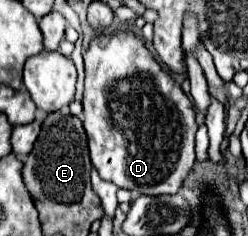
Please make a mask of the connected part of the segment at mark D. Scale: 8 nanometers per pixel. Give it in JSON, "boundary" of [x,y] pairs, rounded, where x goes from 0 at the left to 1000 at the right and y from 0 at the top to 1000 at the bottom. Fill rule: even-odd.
{"boundary":[[[536,140],[383,157],[335,250],[335,538],[399,750],[577,826],[714,818],[786,682],[794,513],[770,419]]]}

